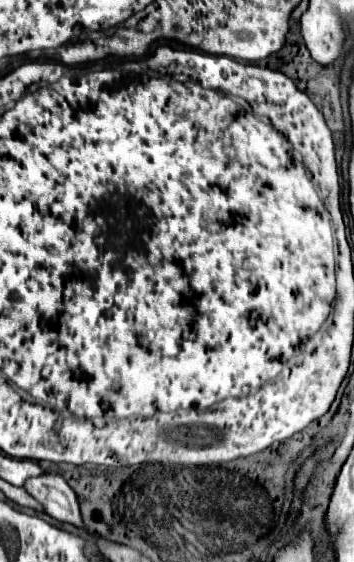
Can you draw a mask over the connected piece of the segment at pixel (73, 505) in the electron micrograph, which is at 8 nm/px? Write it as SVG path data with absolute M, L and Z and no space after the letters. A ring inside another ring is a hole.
M43 474L27 480L23 486L41 506L43 510L59 522L69 522L75 526L83 526L79 514L79 502L71 486L59 474Z

